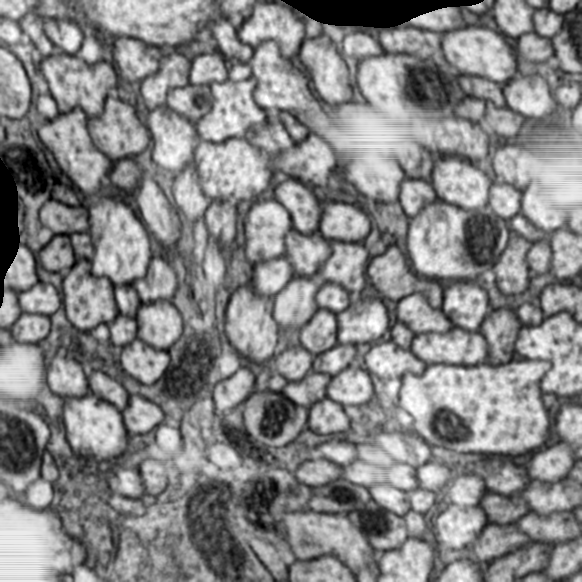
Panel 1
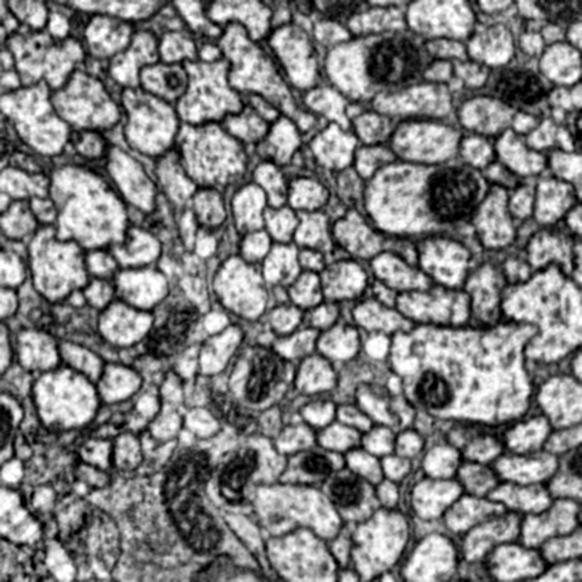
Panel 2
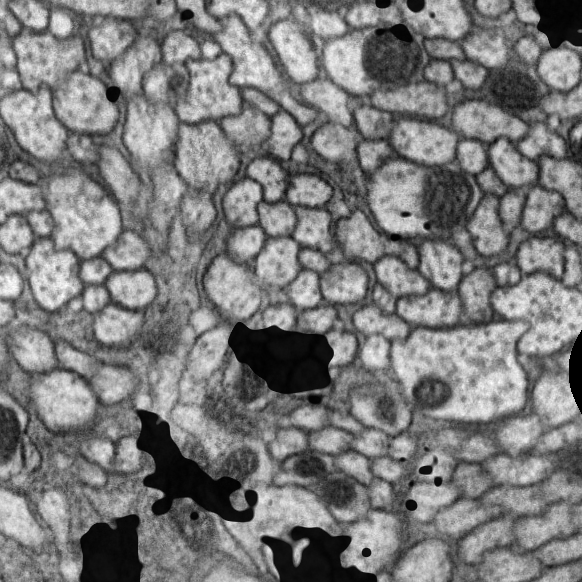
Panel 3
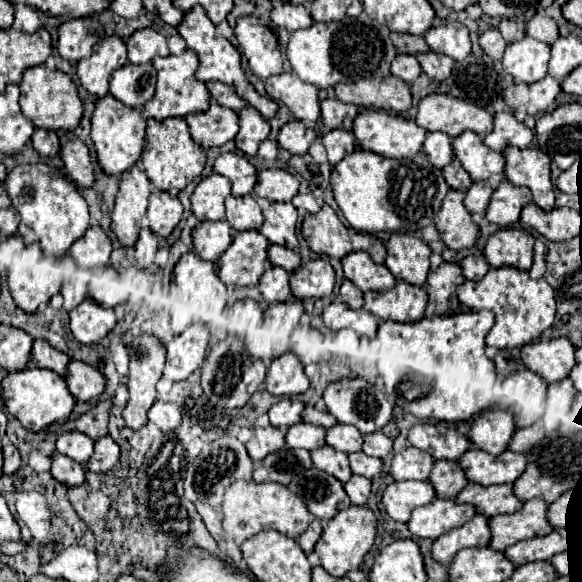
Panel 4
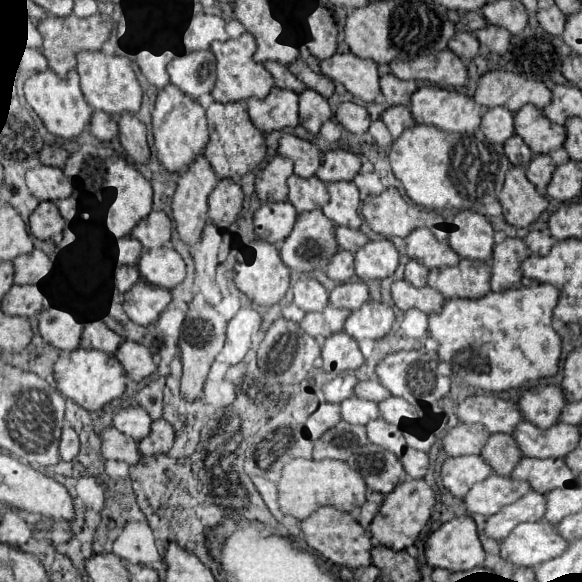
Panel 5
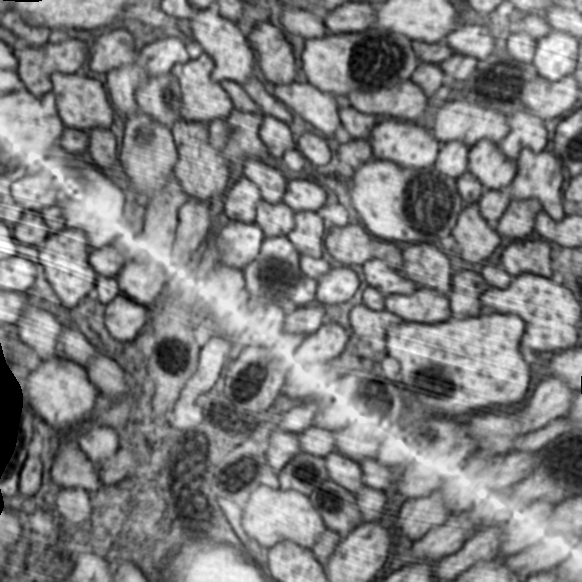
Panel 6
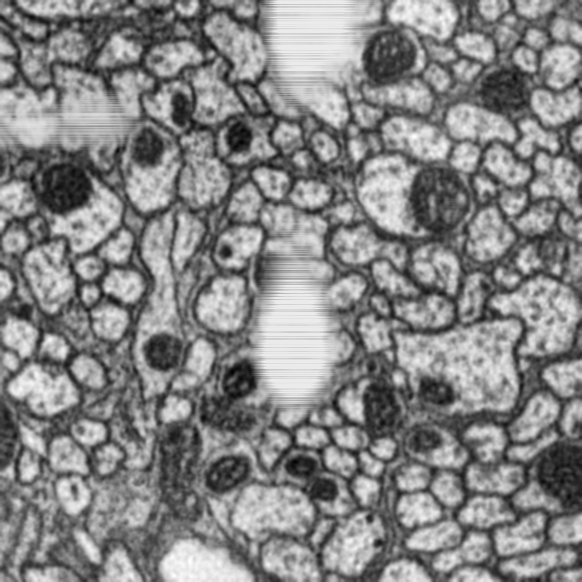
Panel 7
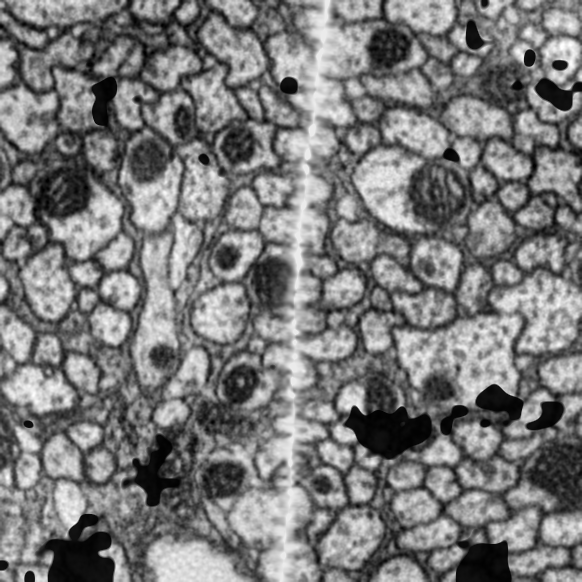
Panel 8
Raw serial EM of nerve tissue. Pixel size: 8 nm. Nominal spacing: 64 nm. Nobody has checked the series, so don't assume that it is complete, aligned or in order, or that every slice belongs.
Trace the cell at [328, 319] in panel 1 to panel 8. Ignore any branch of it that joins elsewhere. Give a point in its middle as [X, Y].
[309, 294]

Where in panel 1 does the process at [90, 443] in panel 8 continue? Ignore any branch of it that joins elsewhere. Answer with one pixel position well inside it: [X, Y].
[127, 482]

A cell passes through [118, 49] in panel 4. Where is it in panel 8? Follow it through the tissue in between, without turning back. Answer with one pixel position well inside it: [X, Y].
[127, 97]

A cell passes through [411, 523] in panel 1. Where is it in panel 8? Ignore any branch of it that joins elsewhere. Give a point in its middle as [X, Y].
[362, 485]

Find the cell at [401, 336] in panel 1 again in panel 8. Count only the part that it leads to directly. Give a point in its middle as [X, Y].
[381, 298]

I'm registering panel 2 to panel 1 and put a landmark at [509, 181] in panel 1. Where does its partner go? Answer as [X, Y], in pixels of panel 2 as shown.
[482, 131]

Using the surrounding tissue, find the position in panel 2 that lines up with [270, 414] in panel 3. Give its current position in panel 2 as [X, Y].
[275, 412]

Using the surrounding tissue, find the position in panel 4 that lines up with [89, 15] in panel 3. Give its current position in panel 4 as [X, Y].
[55, 11]

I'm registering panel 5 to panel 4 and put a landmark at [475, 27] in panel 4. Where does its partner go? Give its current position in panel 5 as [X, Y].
[533, 1]

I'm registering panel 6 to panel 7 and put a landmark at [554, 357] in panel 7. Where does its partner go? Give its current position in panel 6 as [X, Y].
[560, 351]

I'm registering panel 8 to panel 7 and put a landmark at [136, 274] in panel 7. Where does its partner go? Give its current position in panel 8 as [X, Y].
[135, 280]

